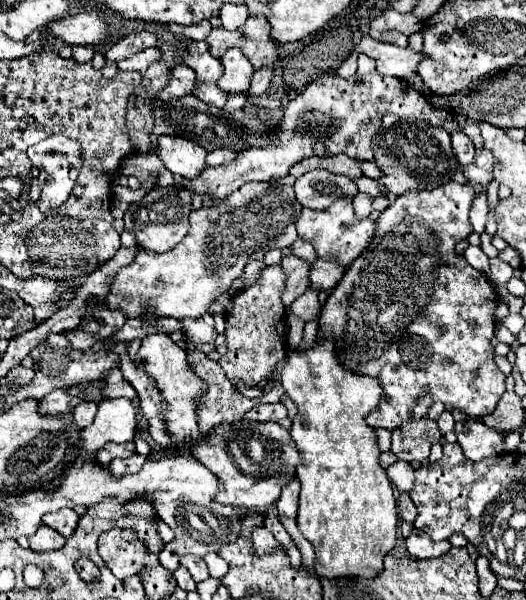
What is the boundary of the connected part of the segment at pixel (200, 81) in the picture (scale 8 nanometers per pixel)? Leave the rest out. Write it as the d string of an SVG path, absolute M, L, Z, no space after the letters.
M192 41L188 43L184 61L188 67L196 71L196 85L194 85L194 95L202 99L208 105L214 105L218 109L224 107L228 93L218 89L216 81L220 79L224 67L222 63L210 55L208 43L206 41Z

